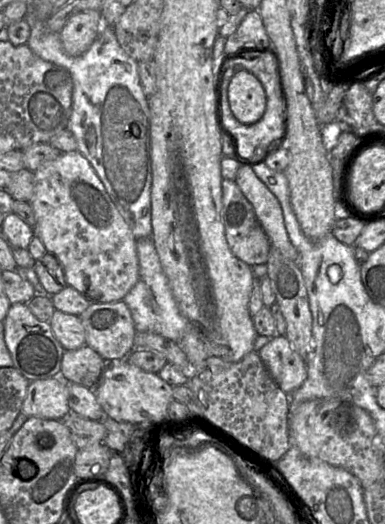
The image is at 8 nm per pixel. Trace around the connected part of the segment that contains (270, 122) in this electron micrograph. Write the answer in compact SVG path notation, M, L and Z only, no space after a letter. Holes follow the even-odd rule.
M267 58L233 59L226 64L224 73L227 74L226 89L224 93L224 114L232 126L231 134L235 140L234 158L237 162L251 162L259 158L274 140L285 134L286 111L282 86L280 86L279 79L272 68L270 60ZM239 71L248 71L252 73L262 84L266 94L265 113L258 122L251 125L244 125L238 122L232 115L228 105L227 88L231 78Z

